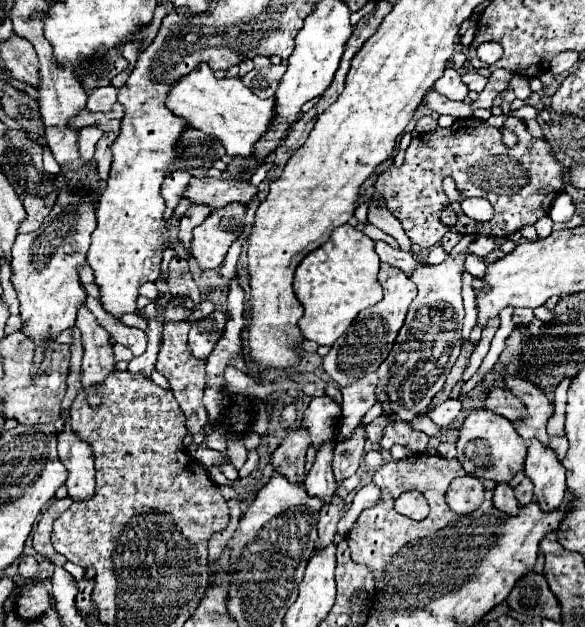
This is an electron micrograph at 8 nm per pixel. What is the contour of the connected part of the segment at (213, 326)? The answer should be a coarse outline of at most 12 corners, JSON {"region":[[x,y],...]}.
{"region":[[226,314],[192,324],[188,346],[206,360],[224,332]]}

